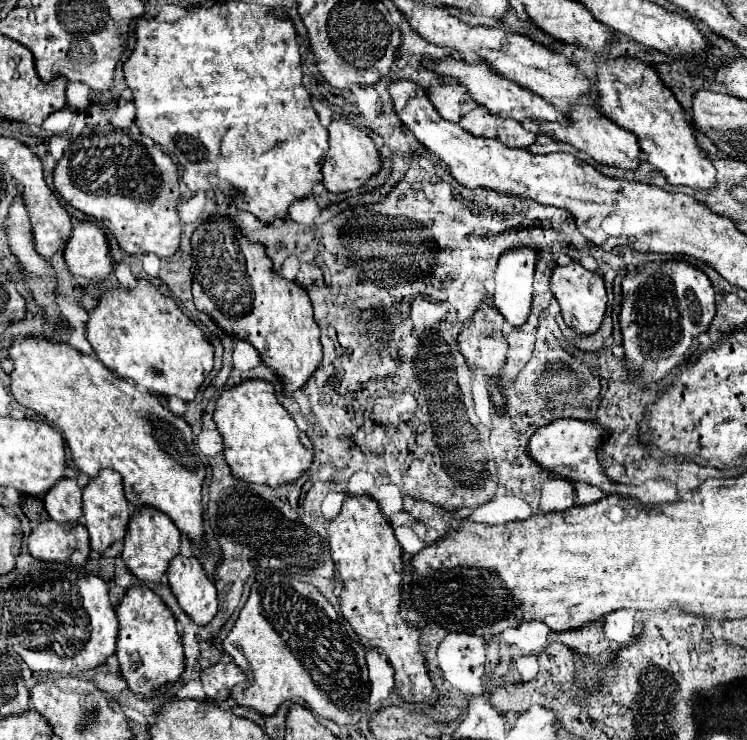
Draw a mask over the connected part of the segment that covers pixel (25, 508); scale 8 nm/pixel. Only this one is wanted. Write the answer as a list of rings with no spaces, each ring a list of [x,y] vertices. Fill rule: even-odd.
[[[22,496],[22,502],[20,502],[20,506],[22,506],[22,512],[26,514],[26,518],[30,518],[30,520],[34,520],[34,522],[46,522],[50,516],[46,514],[46,510],[44,510],[44,506],[42,506],[42,500],[40,498],[32,498],[32,496]]]

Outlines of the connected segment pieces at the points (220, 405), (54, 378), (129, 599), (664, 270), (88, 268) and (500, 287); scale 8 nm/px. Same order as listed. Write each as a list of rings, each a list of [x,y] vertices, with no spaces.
[[[248,378],[224,390],[216,400],[214,422],[224,440],[224,458],[232,474],[240,480],[280,486],[284,482],[294,482],[310,468],[314,458],[312,442],[278,402],[276,388],[268,380]]]
[[[46,336],[14,340],[8,350],[8,360],[12,362],[12,372],[8,374],[12,396],[22,406],[42,416],[42,420],[60,428],[66,446],[70,448],[72,462],[78,470],[86,472],[90,478],[94,478],[102,468],[120,472],[126,498],[134,506],[146,504],[164,512],[172,518],[180,532],[198,544],[202,542],[202,482],[206,476],[206,456],[202,452],[198,452],[198,456],[194,454],[196,446],[192,440],[192,430],[180,416],[174,416],[170,410],[166,410],[156,396],[140,392],[136,386],[100,364],[100,360],[78,352],[68,342]]]
[[[132,586],[124,592],[120,604],[116,606],[116,616],[120,622],[116,656],[128,688],[144,698],[150,698],[152,690],[158,686],[174,684],[184,672],[184,650],[176,630],[176,618],[164,600],[146,586]]]
[[[686,260],[642,264],[626,272],[622,280],[620,328],[628,366],[638,370],[642,376],[640,384],[662,380],[698,348],[698,334],[706,332],[714,318],[714,296],[710,278]]]
[[[72,220],[72,226],[62,250],[70,272],[86,280],[104,280],[112,272],[104,230],[90,220]]]
[[[522,246],[522,248],[510,248],[506,250],[496,268],[496,288],[494,288],[494,306],[498,312],[512,324],[520,326],[526,322],[530,314],[530,302],[532,302],[532,284],[534,284],[534,266],[538,260],[538,248],[534,246]]]

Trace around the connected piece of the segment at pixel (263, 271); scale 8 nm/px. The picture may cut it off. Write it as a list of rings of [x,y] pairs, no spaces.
[[[212,216],[192,232],[192,294],[194,304],[200,312],[206,312],[226,334],[250,342],[266,366],[270,366],[284,382],[286,392],[302,388],[322,362],[320,328],[312,316],[312,304],[308,292],[292,280],[282,278],[274,272],[272,260],[262,244],[252,244],[226,216]]]

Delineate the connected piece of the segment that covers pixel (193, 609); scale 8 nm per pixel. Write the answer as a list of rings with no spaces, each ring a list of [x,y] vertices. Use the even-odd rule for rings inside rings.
[[[180,554],[174,556],[166,578],[180,608],[192,616],[196,624],[208,624],[214,618],[218,610],[216,586],[212,580],[208,580],[198,558],[186,558]]]

